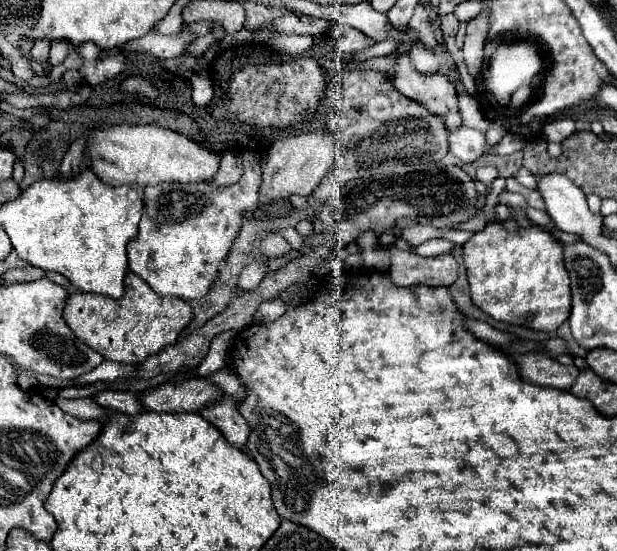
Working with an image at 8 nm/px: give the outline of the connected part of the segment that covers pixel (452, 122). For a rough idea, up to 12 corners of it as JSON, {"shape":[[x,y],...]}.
{"shape":[[392,54],[392,86],[442,116],[462,124],[458,92],[440,72],[418,72],[406,54]]}

